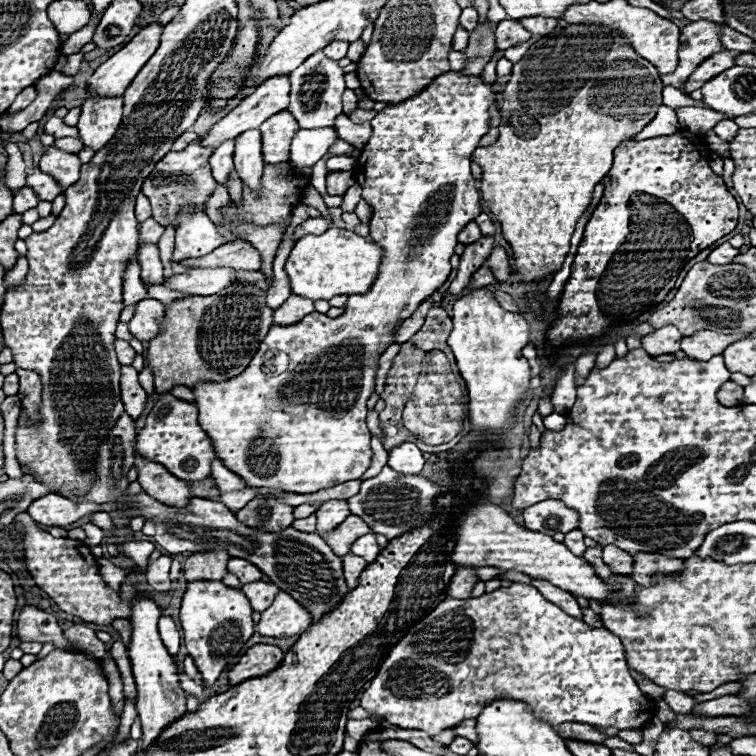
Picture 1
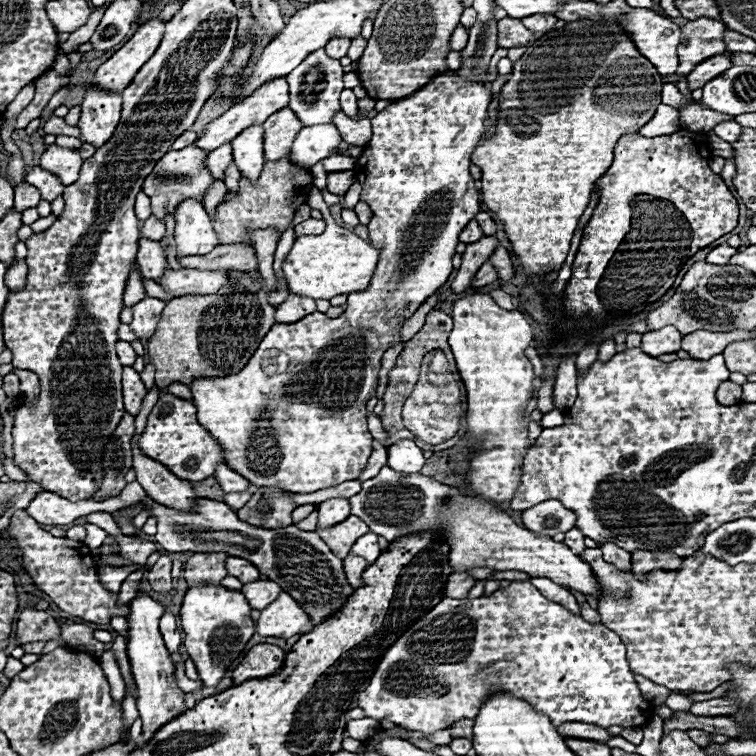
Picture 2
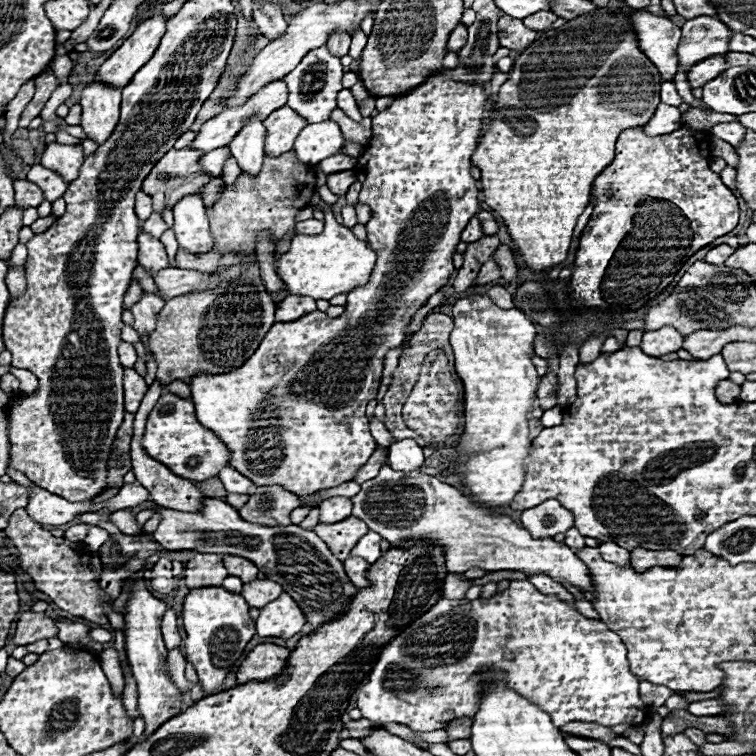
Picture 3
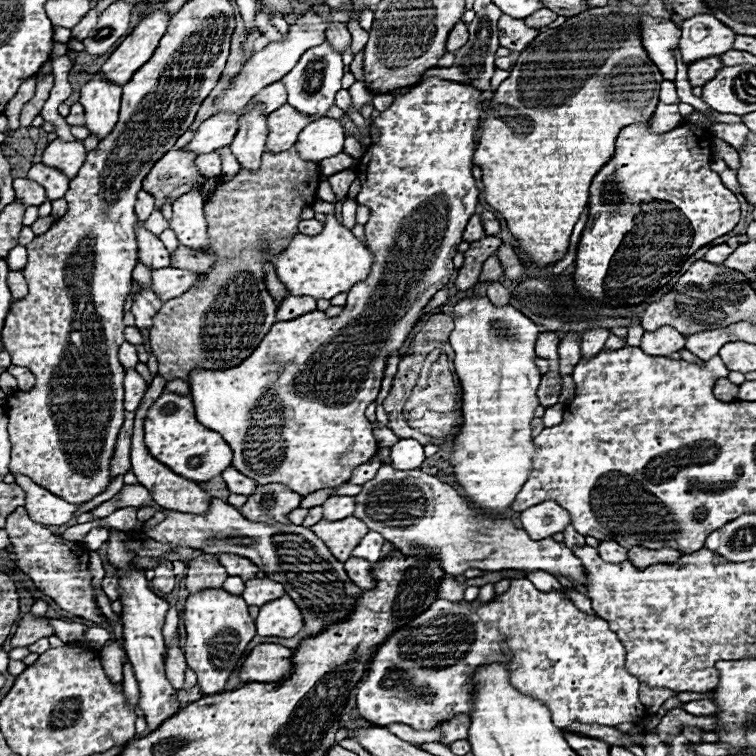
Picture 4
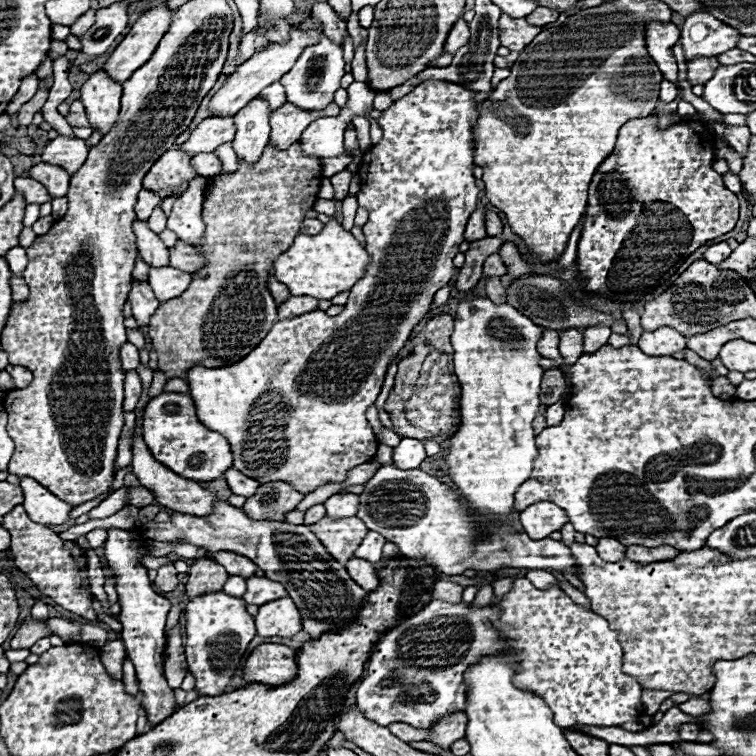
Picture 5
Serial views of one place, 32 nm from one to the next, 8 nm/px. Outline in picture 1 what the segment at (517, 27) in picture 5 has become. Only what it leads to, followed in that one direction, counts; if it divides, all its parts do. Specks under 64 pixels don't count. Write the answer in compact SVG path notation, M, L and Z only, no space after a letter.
M502 20L494 32L496 38L496 48L498 50L506 50L514 44L526 42L530 40L530 32L526 32L526 28L522 28L522 24L518 24L518 20Z

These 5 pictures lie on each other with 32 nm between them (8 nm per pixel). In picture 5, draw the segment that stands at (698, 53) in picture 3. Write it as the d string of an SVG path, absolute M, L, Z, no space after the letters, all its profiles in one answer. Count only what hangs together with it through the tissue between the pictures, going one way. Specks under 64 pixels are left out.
M696 12L686 18L680 44L684 48L684 58L692 60L696 56L718 56L728 52L736 48L738 38L740 34L734 28L722 24L712 14Z

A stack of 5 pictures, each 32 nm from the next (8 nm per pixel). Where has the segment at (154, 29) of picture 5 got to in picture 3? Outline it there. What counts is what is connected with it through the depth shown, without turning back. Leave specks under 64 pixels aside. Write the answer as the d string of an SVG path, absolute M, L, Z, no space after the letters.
M162 14L140 22L134 34L98 68L96 80L112 88L124 88L130 84L138 68L142 68L142 64L146 64L146 60L150 60L158 48L164 32L166 18Z

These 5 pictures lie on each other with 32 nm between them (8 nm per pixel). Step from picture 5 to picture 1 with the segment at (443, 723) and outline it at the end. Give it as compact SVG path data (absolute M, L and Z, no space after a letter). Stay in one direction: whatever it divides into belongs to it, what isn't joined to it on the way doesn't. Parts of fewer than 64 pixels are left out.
M466 720L462 724L458 724L458 728L454 728L454 732L462 738L468 738L470 742L478 742L478 732L476 732L476 720Z

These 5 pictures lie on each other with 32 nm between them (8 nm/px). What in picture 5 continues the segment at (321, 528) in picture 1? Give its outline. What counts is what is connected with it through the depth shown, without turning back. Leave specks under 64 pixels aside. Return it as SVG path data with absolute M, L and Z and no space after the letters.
M334 494L324 502L328 518L350 518L358 510L358 494Z

